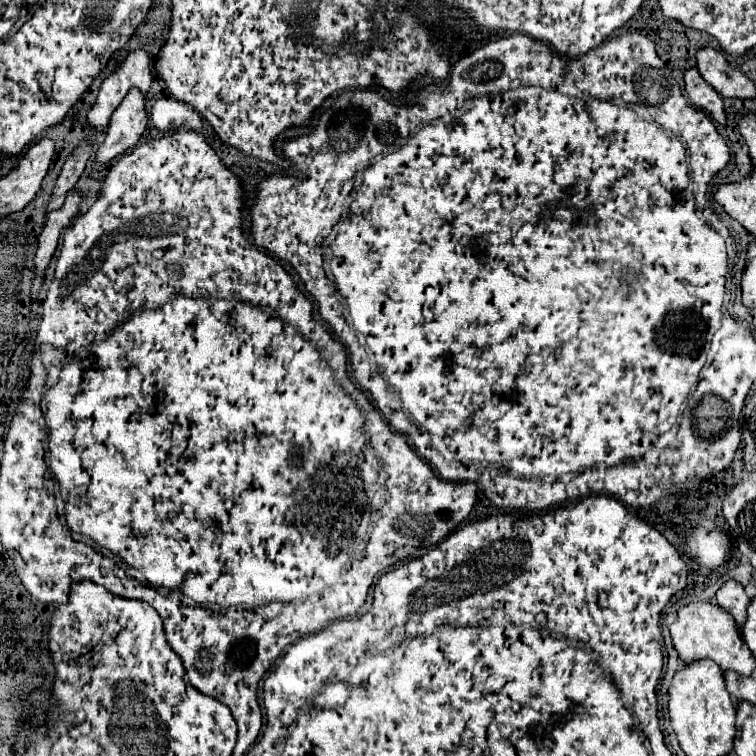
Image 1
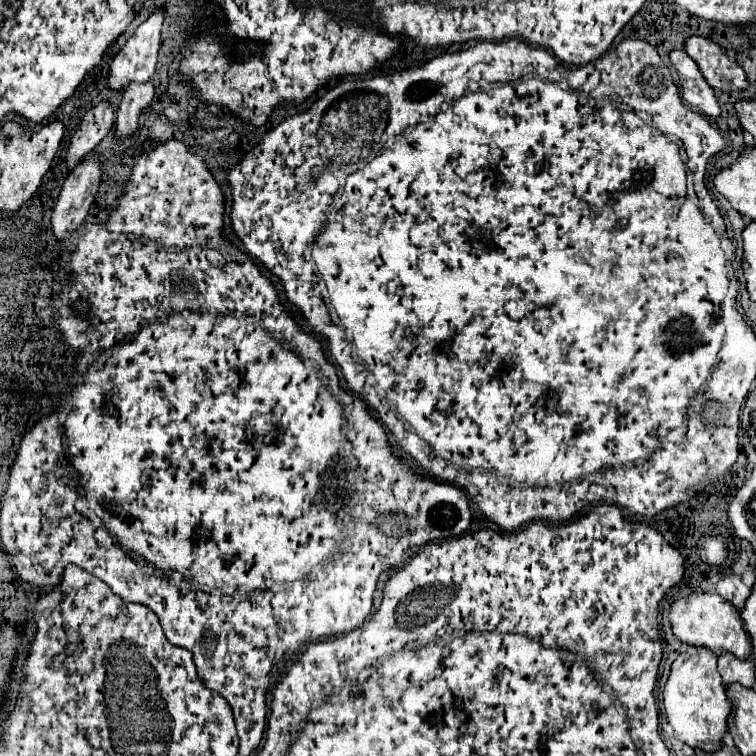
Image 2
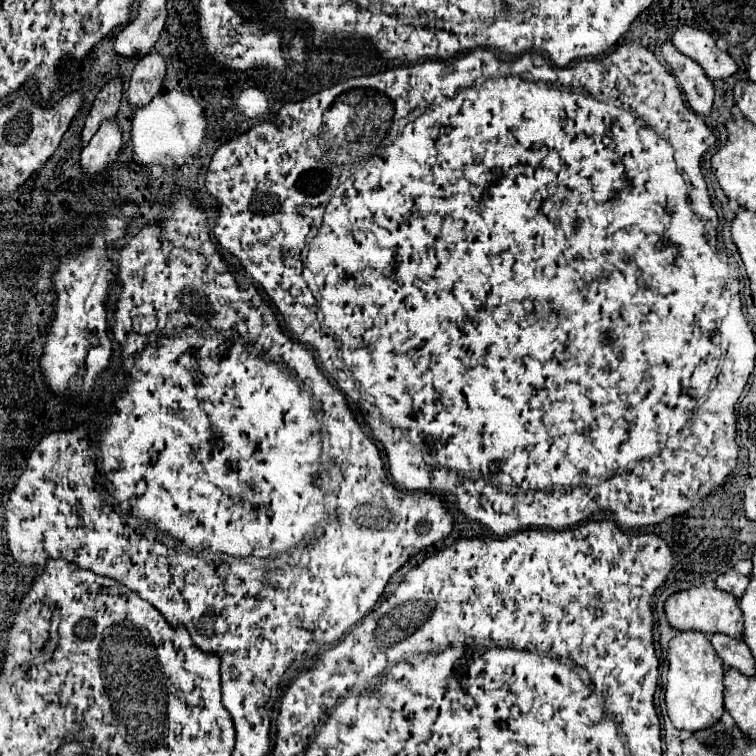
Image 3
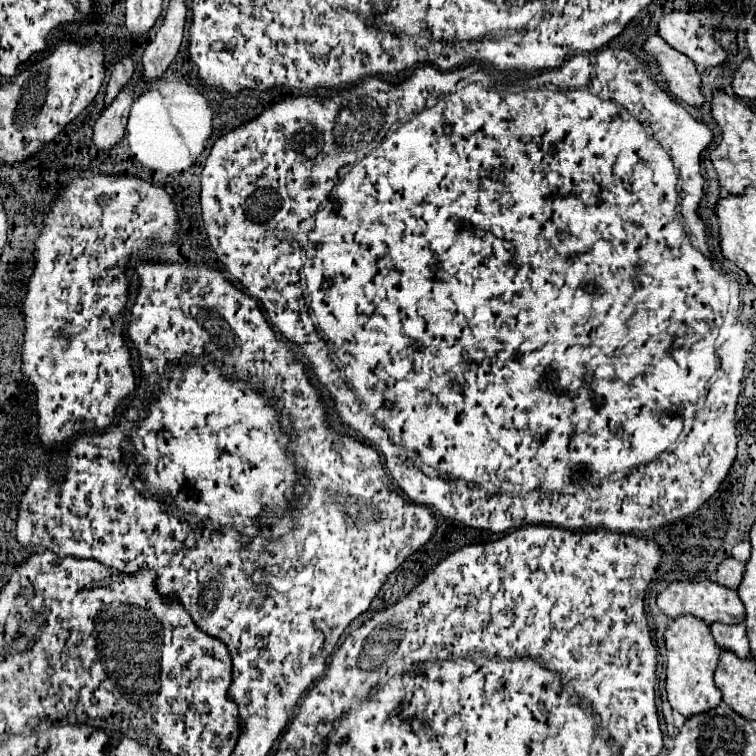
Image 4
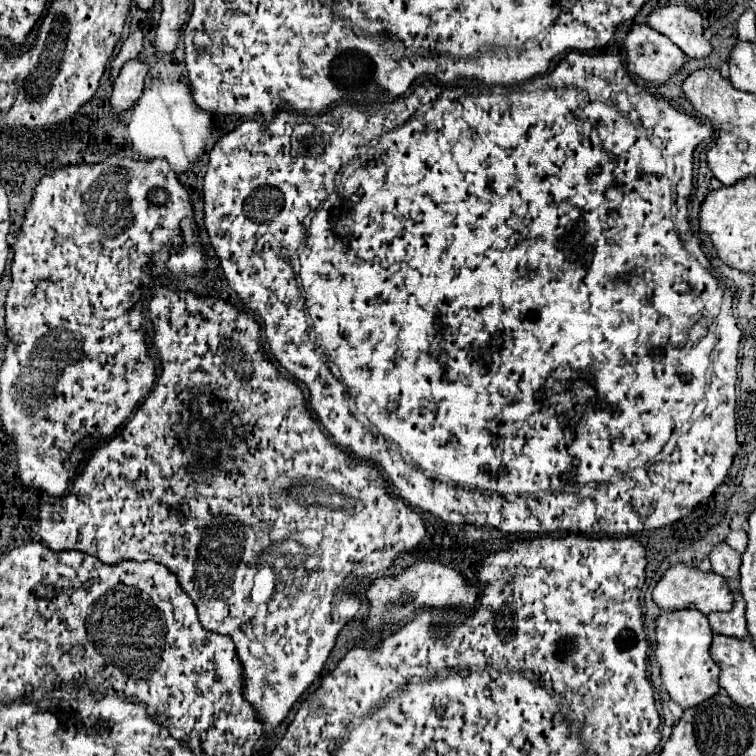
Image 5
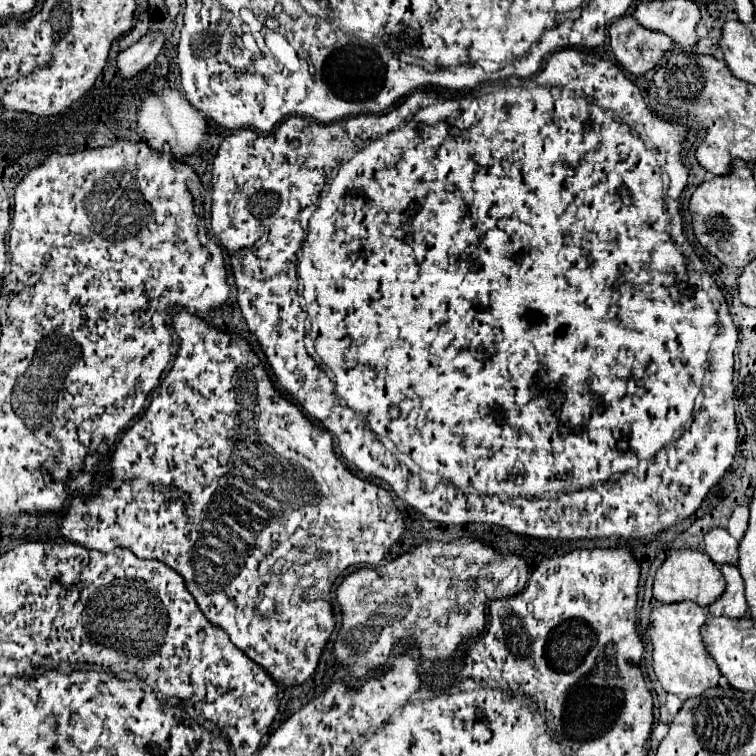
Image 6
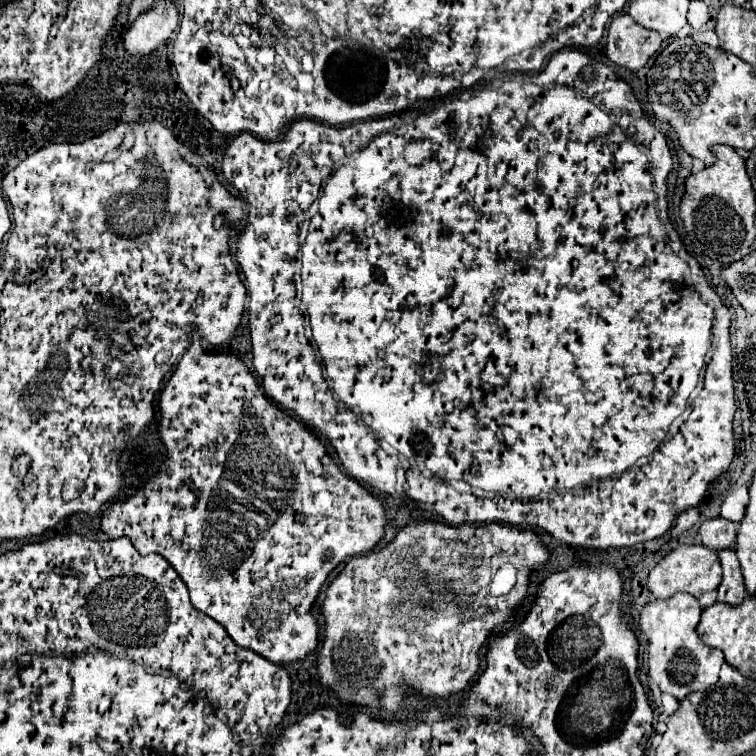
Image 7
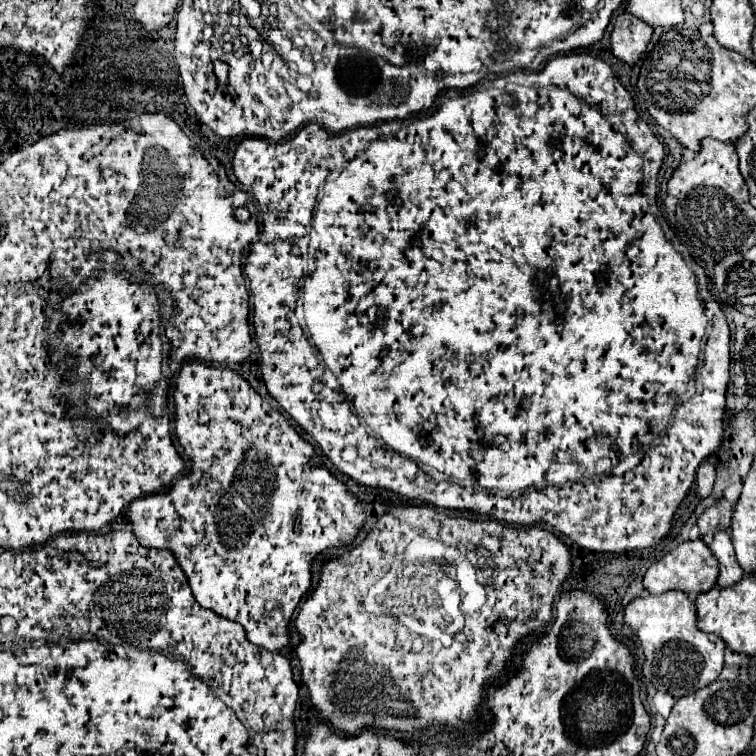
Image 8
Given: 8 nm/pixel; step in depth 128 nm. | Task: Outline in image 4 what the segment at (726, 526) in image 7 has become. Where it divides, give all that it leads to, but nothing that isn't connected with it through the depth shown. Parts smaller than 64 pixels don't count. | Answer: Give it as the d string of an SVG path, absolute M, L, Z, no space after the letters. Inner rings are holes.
M734 556L724 558L716 568L716 582L728 588L738 588L742 582L742 576L744 576L744 564Z

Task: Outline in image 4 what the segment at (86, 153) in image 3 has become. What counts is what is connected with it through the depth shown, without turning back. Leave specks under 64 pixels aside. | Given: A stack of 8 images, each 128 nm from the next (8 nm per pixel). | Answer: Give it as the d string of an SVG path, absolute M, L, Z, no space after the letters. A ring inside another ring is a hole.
M124 86L120 94L114 98L114 102L98 116L94 124L94 138L92 138L98 148L106 150L114 146L118 140L122 140L134 98L136 92L130 86Z

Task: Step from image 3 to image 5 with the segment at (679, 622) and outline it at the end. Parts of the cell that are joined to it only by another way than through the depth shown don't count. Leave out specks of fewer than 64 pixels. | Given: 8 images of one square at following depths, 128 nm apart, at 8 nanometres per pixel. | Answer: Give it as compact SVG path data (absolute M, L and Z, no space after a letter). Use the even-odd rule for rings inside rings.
M676 564L676 566L668 568L666 574L656 584L652 598L662 610L694 608L694 610L700 610L702 614L710 614L716 610L732 608L732 592L730 592L728 580L722 576L716 576L714 572L704 572L704 570L688 566L688 564Z

